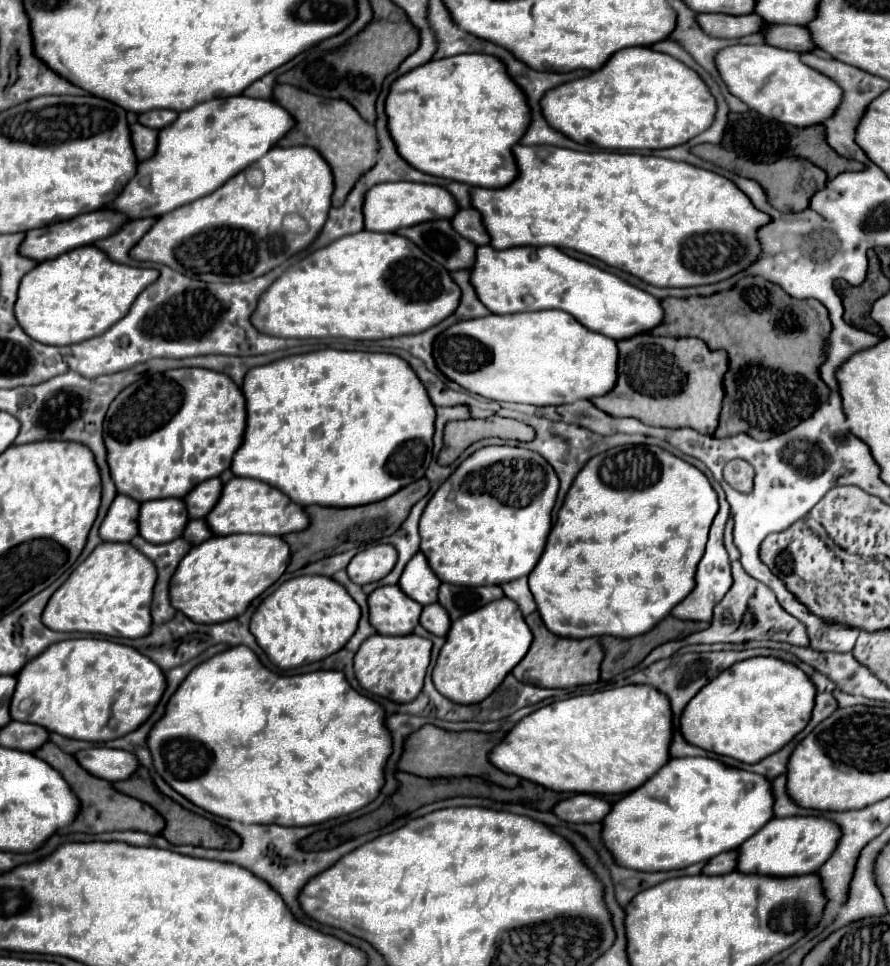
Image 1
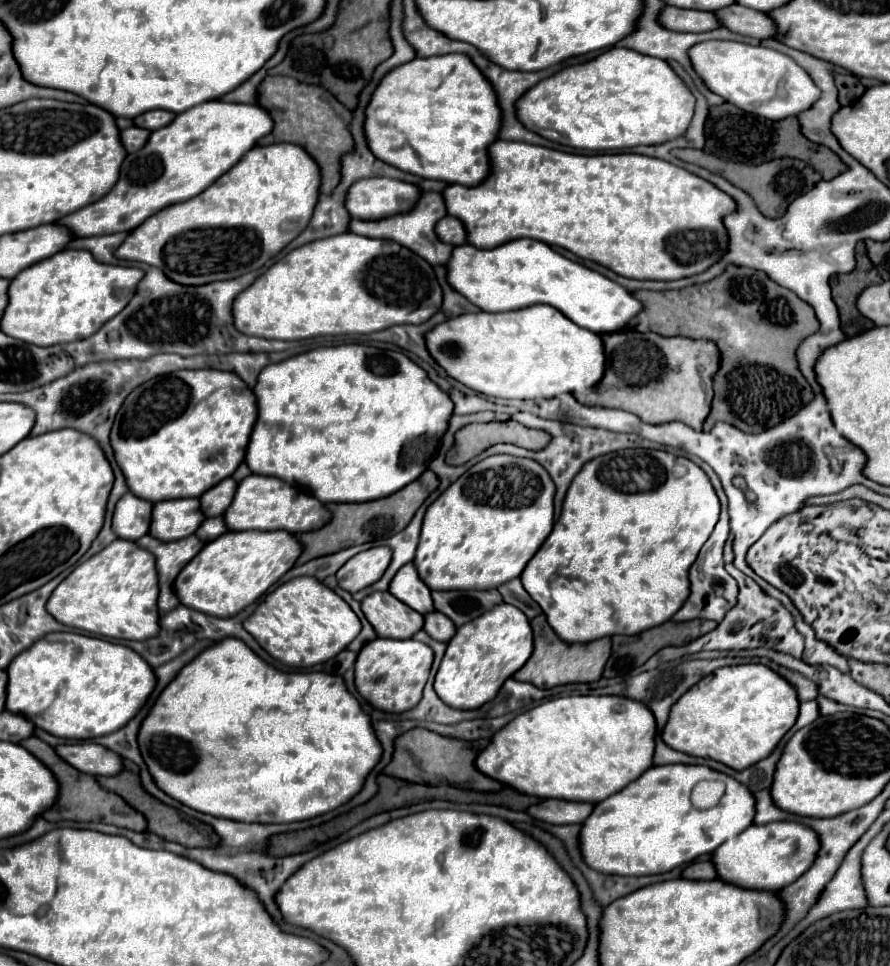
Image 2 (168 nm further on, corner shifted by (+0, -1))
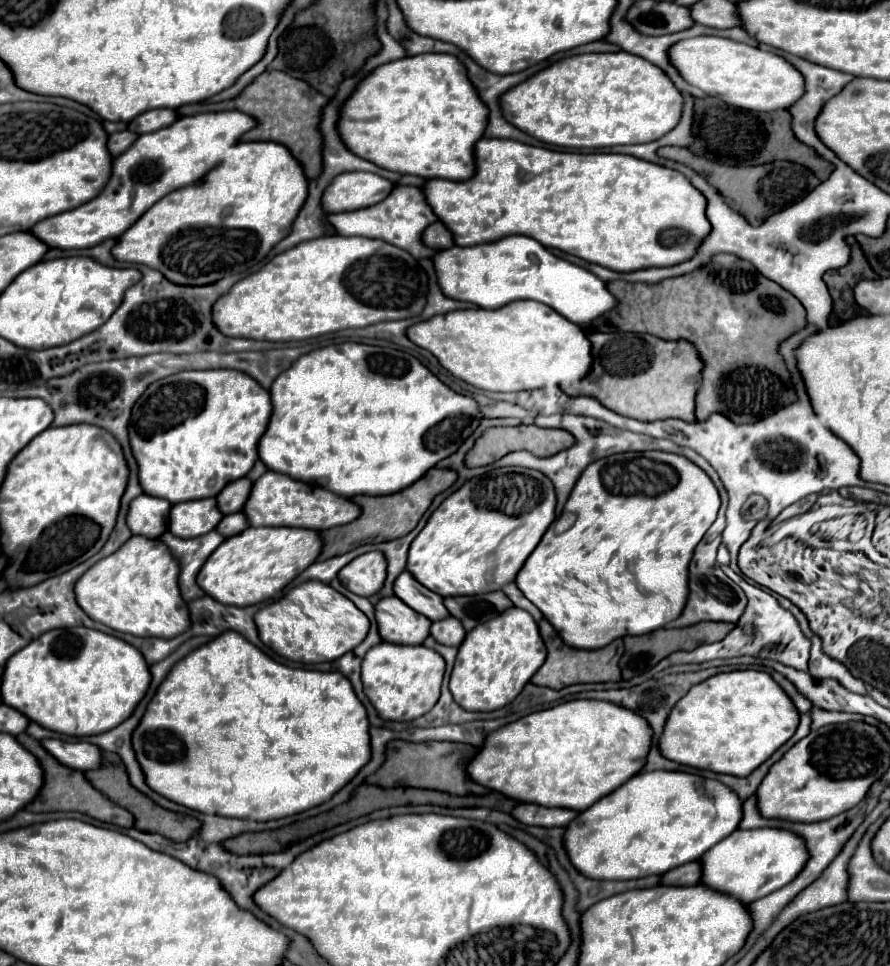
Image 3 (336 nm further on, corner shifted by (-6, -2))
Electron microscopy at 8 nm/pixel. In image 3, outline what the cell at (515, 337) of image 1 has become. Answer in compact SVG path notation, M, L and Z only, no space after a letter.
M534 300L512 302L500 310L468 308L454 310L444 316L434 316L426 322L410 326L408 338L414 344L432 352L452 376L488 392L522 392L546 388L548 384L578 382L588 374L588 370L592 370L592 344L588 342L584 330L568 322L550 306L544 306Z

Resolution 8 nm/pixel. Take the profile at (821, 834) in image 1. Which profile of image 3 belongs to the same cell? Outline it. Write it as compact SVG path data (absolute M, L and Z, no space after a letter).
M756 828L756 830L736 830L722 842L718 842L708 854L702 856L702 882L720 890L722 894L734 896L744 904L760 900L778 888L792 882L808 864L810 852L802 836L780 830L780 828Z

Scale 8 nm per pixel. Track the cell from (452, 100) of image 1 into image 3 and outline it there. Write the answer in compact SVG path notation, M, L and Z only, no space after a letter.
M420 54L388 62L358 84L342 108L340 136L352 146L356 156L366 158L380 168L422 178L468 180L476 172L474 144L484 136L486 122L488 106L484 106L458 58L452 54Z

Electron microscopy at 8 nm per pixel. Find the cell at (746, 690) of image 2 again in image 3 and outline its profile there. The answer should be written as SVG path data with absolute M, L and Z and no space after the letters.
M756 670L716 674L692 686L672 708L660 736L660 752L678 764L748 776L796 732L798 716L794 702L770 674Z

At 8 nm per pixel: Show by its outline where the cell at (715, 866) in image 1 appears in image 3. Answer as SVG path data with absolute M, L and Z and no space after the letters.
M690 862L688 866L680 866L676 870L670 870L662 876L662 884L676 884L676 886L688 886L688 884L700 884L702 882L702 866L700 862Z

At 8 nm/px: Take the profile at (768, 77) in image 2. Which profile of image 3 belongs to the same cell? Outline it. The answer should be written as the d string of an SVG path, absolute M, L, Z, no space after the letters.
M720 36L690 38L672 46L670 58L686 82L736 108L754 112L788 110L804 96L804 76L788 60L736 40Z

